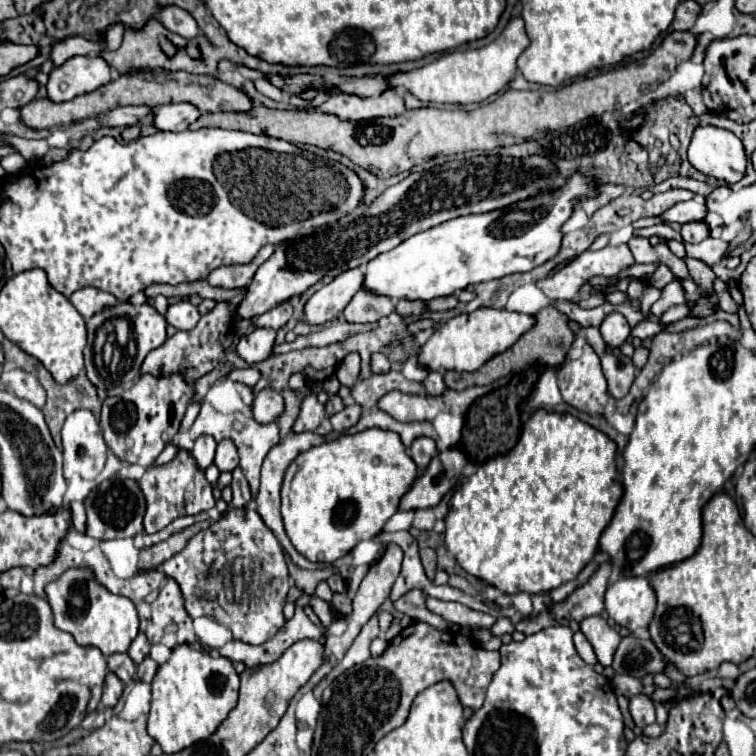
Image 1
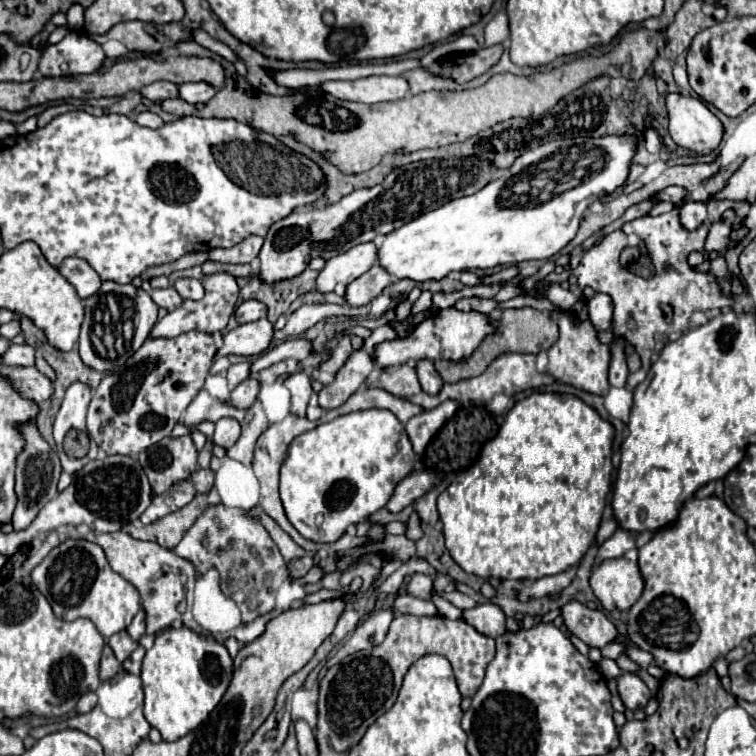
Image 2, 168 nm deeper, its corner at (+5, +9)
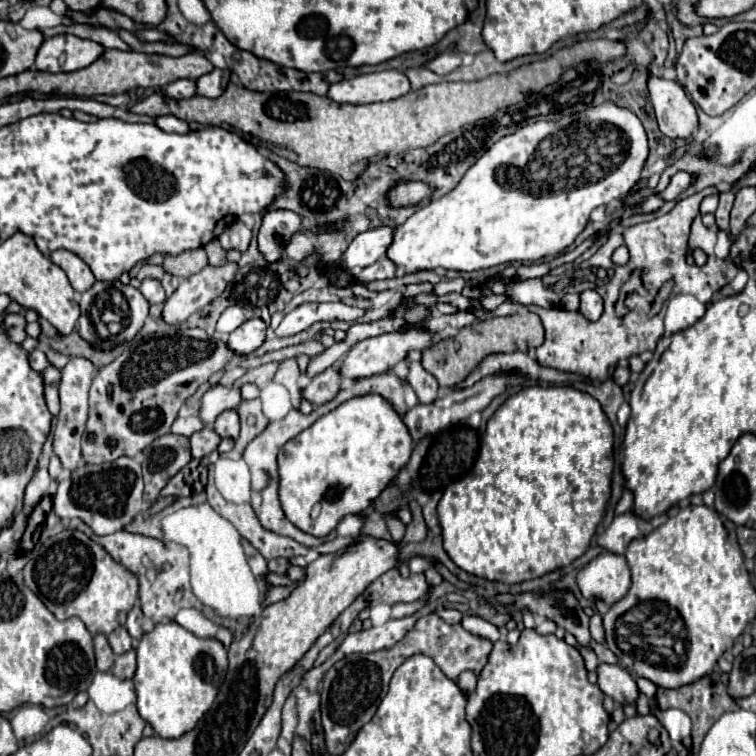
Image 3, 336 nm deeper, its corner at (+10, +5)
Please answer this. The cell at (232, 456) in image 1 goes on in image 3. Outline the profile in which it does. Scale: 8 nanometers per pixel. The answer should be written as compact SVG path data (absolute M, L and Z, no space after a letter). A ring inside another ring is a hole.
M226 410L226 412L222 412L222 414L214 420L212 430L214 430L220 438L232 438L232 440L236 440L238 434L240 434L240 422L238 422L236 410Z

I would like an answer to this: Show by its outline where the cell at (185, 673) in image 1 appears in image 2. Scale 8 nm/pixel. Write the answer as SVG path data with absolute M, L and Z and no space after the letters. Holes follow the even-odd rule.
M187 626L181 628L165 628L155 636L155 644L151 650L147 650L143 658L141 668L141 680L145 690L145 718L147 722L157 728L163 736L163 740L173 742L177 738L183 738L191 730L195 730L209 712L219 704L223 698L229 682L233 676L233 658L229 656L227 648L219 644L215 638L203 638L197 632L189 630Z

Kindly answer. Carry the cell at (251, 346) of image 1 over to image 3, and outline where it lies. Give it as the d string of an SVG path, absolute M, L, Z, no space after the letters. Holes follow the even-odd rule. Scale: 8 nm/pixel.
M252 318L244 322L240 328L230 332L228 336L228 348L236 354L252 354L256 348L260 348L266 340L266 324L260 318Z

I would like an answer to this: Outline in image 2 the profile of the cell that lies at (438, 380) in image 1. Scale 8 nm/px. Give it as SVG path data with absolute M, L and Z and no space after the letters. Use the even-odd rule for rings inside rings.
M419 360L417 362L417 376L419 376L419 384L421 384L423 392L427 392L427 394L435 396L443 386L443 380L441 380L441 376L435 370L431 360Z

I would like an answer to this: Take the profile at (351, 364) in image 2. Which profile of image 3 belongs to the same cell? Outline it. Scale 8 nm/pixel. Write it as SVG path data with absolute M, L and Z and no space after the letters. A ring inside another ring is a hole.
M336 366L326 368L322 374L314 376L312 382L302 390L302 396L310 404L324 404L330 402L340 392L340 370Z

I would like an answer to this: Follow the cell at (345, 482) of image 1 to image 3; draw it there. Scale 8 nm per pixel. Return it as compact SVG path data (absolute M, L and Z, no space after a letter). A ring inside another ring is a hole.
M368 394L340 404L336 410L324 414L310 428L288 440L278 454L280 504L286 518L306 534L316 538L328 536L344 516L364 512L392 484L396 474L408 464L412 448L414 444L408 428L382 396Z

